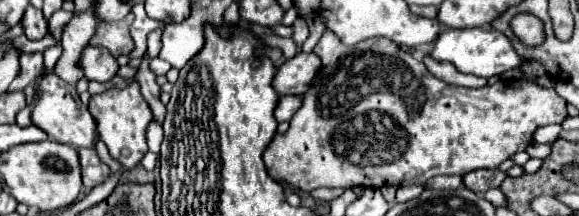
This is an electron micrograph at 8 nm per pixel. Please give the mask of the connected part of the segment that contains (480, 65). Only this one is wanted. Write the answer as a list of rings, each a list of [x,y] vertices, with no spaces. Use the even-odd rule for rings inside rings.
[[[448,28],[448,30],[440,32],[440,36],[434,40],[430,58],[438,60],[438,62],[450,62],[458,72],[474,74],[474,76],[482,76],[482,78],[490,78],[490,76],[508,72],[522,62],[522,58],[514,52],[510,40],[502,32],[490,30],[490,28],[466,28],[466,30]]]

